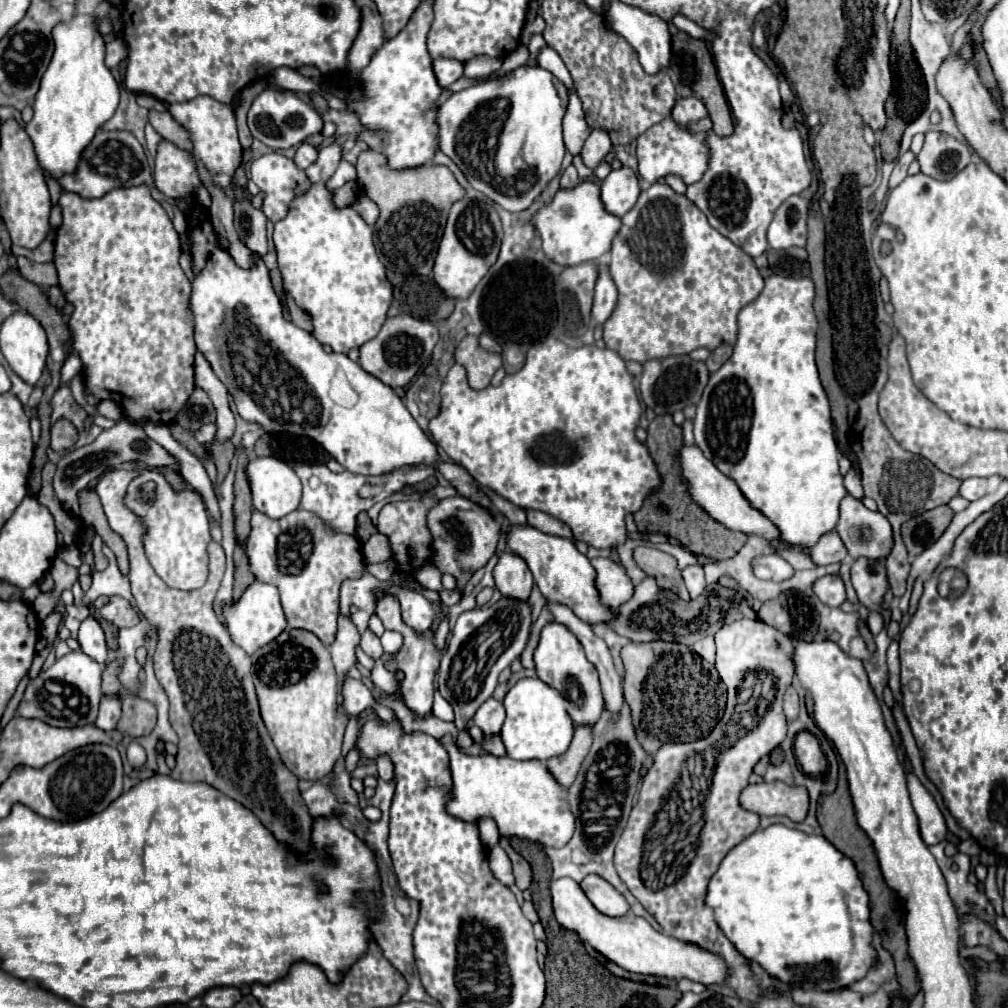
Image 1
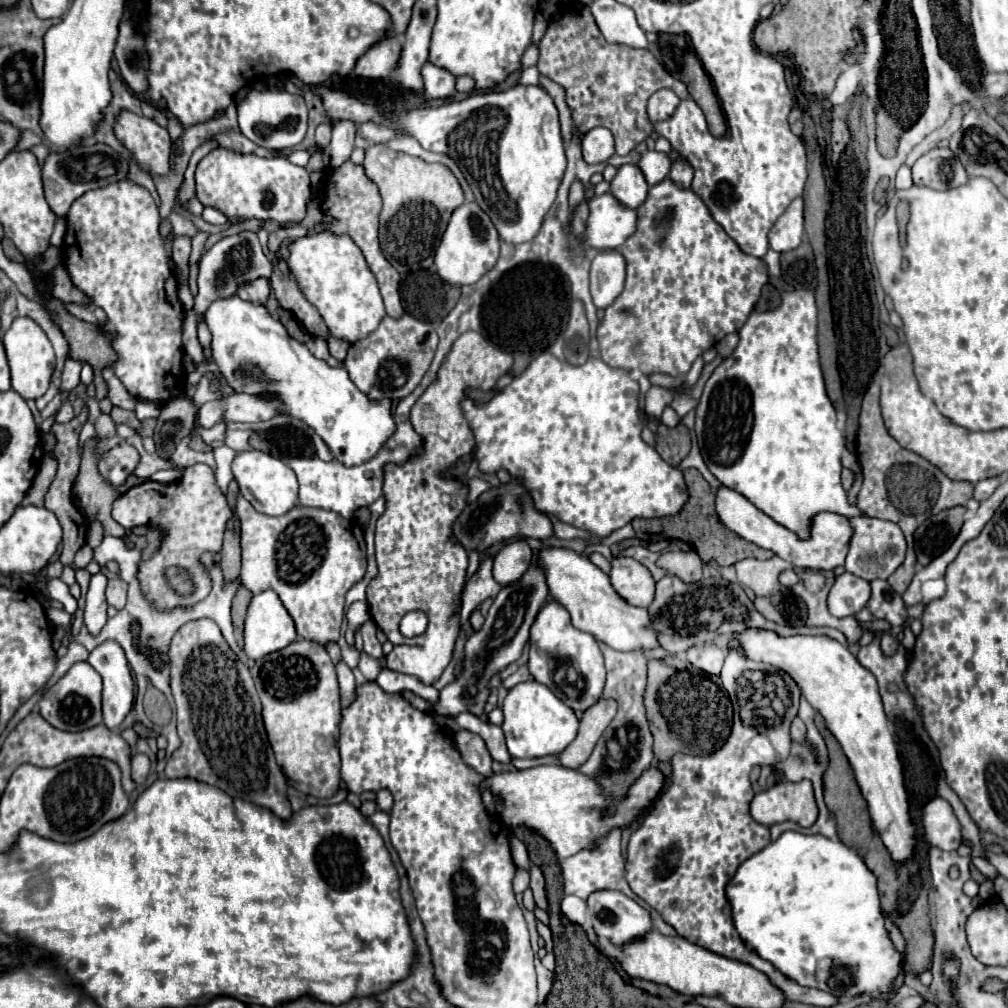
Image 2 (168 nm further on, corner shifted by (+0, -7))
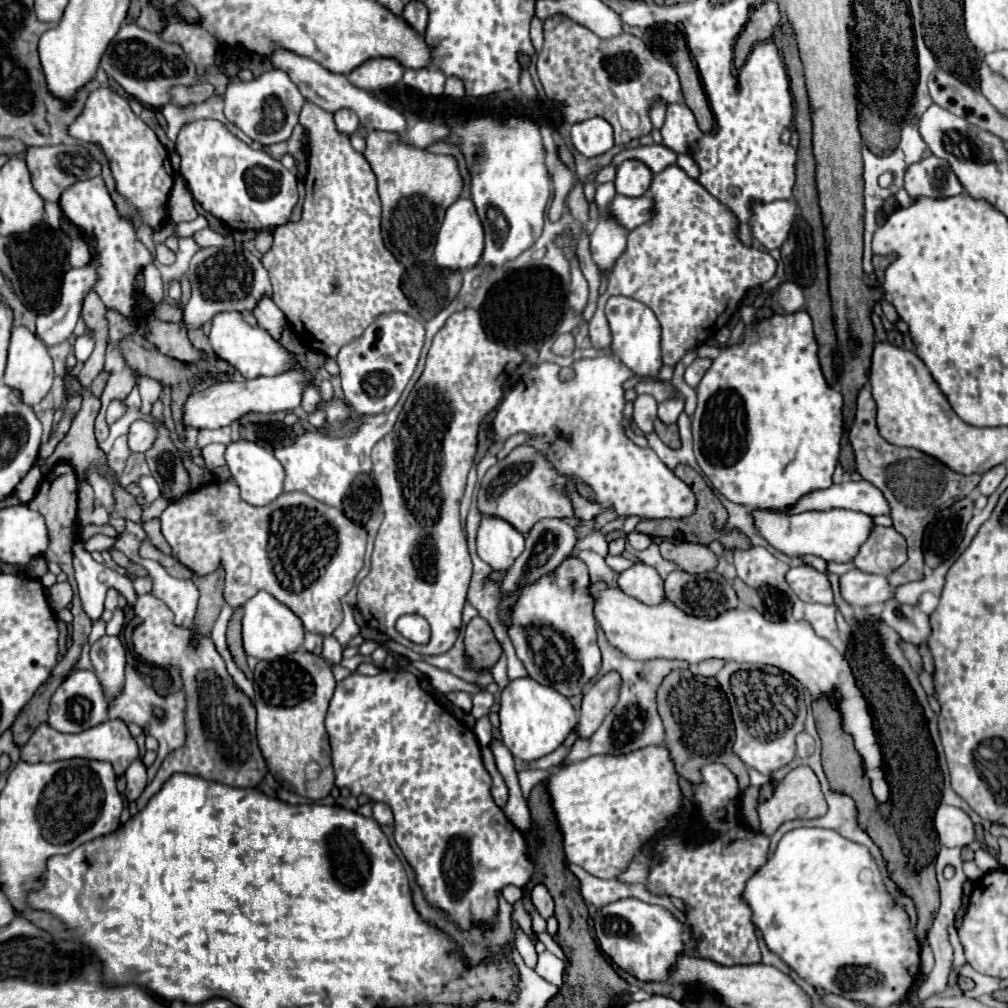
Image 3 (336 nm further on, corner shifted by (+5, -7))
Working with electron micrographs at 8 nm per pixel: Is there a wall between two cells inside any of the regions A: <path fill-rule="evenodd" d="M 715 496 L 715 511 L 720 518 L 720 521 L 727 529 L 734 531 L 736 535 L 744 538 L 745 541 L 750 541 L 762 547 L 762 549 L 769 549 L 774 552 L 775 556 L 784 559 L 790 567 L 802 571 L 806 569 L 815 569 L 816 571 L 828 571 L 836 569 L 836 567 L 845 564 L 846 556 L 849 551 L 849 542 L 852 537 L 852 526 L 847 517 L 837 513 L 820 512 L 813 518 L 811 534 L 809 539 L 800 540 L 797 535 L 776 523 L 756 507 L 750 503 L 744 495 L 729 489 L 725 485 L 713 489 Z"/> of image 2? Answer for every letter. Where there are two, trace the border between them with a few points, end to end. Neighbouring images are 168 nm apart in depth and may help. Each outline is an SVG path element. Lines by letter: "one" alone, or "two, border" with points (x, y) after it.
A: one

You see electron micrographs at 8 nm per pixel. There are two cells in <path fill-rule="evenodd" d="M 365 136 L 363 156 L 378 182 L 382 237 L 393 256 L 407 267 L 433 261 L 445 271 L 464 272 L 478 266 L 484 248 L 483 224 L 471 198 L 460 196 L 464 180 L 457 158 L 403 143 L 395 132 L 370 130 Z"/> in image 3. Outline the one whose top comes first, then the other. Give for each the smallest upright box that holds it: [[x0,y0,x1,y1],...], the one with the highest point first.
[[363,130,464,267],[433,196,484,272]]

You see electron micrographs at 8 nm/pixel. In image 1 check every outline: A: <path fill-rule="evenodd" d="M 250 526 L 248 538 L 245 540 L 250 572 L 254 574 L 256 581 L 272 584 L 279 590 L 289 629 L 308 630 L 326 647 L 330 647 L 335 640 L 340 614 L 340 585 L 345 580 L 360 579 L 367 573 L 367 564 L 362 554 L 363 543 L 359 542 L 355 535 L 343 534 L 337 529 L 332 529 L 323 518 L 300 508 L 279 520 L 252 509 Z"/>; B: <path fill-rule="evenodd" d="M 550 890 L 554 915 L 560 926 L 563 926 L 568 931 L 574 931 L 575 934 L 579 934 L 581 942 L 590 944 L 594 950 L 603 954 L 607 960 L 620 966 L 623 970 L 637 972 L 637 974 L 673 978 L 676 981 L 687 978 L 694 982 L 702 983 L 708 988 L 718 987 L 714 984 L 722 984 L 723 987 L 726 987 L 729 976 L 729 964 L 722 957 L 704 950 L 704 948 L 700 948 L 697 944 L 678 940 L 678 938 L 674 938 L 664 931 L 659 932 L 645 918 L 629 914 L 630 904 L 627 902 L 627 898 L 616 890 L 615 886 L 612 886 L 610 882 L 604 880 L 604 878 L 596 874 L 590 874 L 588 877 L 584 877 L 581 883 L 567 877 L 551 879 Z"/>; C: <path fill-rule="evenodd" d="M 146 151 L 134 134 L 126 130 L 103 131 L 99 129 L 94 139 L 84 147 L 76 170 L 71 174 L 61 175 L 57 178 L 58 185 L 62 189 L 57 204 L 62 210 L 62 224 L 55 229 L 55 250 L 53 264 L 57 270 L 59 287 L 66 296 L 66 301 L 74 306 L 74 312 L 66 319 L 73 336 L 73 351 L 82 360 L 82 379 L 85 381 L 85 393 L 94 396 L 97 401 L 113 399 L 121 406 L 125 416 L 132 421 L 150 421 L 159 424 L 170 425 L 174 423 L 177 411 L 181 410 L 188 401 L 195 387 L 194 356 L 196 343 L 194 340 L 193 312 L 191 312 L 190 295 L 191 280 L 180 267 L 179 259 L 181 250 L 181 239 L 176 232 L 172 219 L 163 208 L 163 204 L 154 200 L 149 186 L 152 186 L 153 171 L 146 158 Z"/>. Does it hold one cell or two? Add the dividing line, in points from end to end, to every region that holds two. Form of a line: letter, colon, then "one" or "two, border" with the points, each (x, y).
A: one
B: two, border (580, 883), (579, 886), (587, 899), (600, 912), (609, 916), (628, 914)
C: two, border (148, 186), (139, 183), (114, 187), (98, 197), (83, 197), (75, 192), (62, 193)

